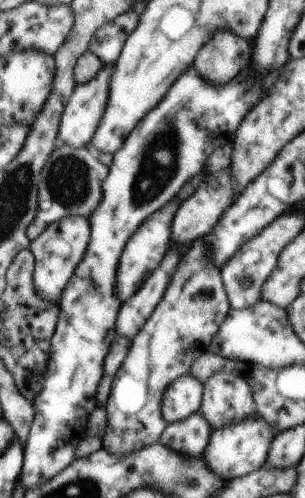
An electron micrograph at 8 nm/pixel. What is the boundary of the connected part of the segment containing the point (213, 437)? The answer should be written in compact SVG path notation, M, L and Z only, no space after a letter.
M254 413L252 417L245 417L243 421L212 431L202 458L208 470L223 481L243 477L265 464L273 436L270 425Z

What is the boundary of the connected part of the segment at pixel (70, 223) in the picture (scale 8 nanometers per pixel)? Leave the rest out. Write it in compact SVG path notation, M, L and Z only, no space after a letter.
M67 216L59 222L49 224L38 238L31 241L28 250L35 258L33 272L33 287L37 295L46 300L58 300L64 286L74 274L78 263L83 259L90 240L91 228L89 219L85 216Z

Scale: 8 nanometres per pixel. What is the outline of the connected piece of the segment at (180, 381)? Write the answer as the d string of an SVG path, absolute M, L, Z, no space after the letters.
M190 374L173 380L163 394L161 402L163 419L167 424L174 424L198 412L203 392L203 384Z

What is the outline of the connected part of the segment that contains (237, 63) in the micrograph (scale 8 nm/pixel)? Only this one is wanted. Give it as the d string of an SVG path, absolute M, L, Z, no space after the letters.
M218 32L198 52L194 68L200 76L212 84L226 84L240 74L242 66L250 62L250 44L230 32Z

